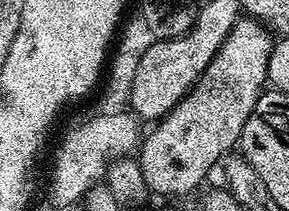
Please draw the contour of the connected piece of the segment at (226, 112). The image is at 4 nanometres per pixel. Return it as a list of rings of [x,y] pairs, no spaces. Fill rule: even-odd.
[[[249,16],[237,18],[200,81],[149,129],[153,129],[149,134],[147,131],[138,147],[138,161],[144,182],[153,195],[188,194],[198,189],[204,177],[215,168],[216,161],[218,166],[229,153],[227,150],[239,143],[242,128],[246,128],[246,120],[254,112],[254,104],[265,93],[273,42],[273,35],[263,22]],[[247,30],[253,30],[260,37],[264,45],[261,50],[254,39],[243,38]],[[259,54],[260,58],[256,58]]]

